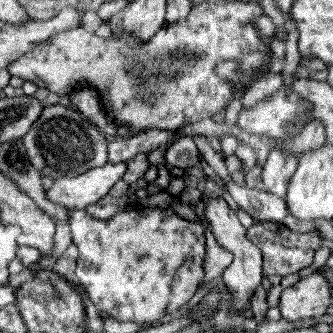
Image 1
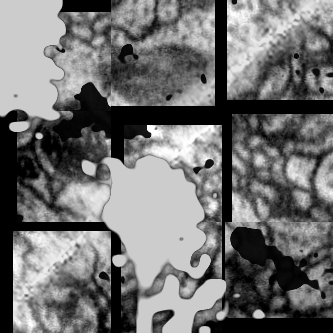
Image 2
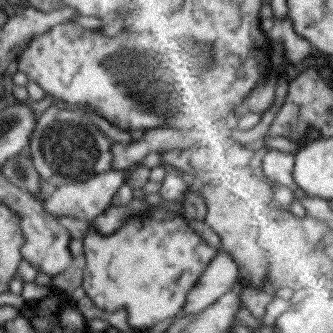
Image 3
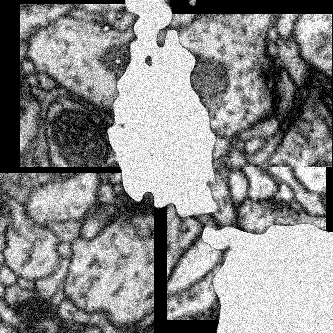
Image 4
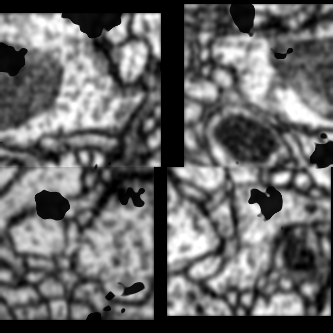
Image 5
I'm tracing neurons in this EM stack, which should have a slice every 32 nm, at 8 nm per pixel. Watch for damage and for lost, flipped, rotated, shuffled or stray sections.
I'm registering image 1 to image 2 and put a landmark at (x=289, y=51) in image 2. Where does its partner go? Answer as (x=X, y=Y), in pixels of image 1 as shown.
(x=282, y=68)

